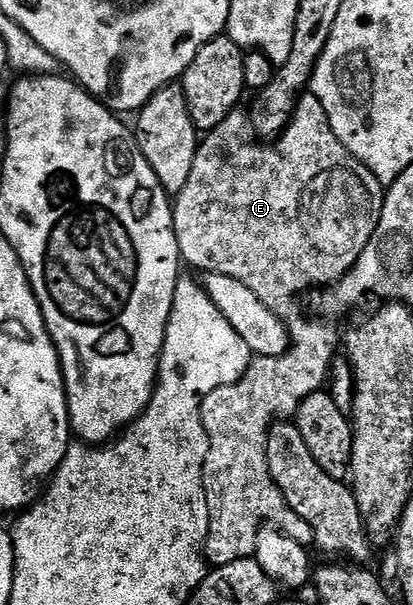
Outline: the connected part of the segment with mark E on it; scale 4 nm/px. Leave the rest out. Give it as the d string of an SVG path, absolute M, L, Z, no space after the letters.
M310 94L300 95L299 101L295 103L295 111L291 113L291 121L287 123L286 128L279 133L274 142L267 142L262 148L259 144L243 144L235 152L235 157L231 160L231 165L223 172L223 131L222 127L214 128L211 132L206 133L198 141L196 157L193 159L193 168L190 171L189 178L186 179L185 188L174 197L173 200L173 222L175 223L175 237L177 238L177 246L179 247L179 255L184 265L192 264L195 268L200 268L200 273L216 272L221 275L228 275L229 278L235 278L242 285L247 286L249 290L253 290L257 294L257 298L261 300L277 316L287 327L290 336L290 348L287 352L279 357L263 357L255 356L250 366L245 370L245 374L237 382L221 386L217 390L213 390L213 394L209 394L203 399L201 406L201 418L203 425L207 431L209 438L209 454L205 458L205 466L203 467L203 481L205 482L205 498L209 502L209 534L207 535L207 543L205 545L205 556L212 565L218 566L228 564L229 562L237 562L245 560L255 555L255 547L257 546L257 534L260 528L271 525L280 528L285 535L293 538L293 542L301 542L305 546L314 545L313 526L309 526L309 522L305 522L305 518L301 518L301 514L297 514L297 510L293 510L289 506L289 502L285 502L285 498L281 494L281 490L277 490L277 486L273 482L273 478L269 474L269 462L267 461L267 430L271 427L272 418L291 418L299 409L299 403L305 398L309 398L309 394L320 391L328 383L331 375L331 366L337 359L337 353L341 348L341 332L334 328L334 323L328 322L323 318L310 318L303 313L303 308L299 305L299 295L302 292L310 293L312 290L323 290L328 286L338 284L339 280L346 274L348 270L357 262L357 258L361 258L361 254L365 250L365 246L369 246L369 242L373 238L373 234L377 230L377 222L381 218L381 210L383 209L383 197L385 195L384 185L379 183L379 179L366 168L361 162L357 162L357 158L353 158L353 154L349 154L349 150L345 150L345 146L341 146L341 142L333 134L333 126L329 126L329 114L325 114L325 106L321 106L321 102L317 102L317 98Z

